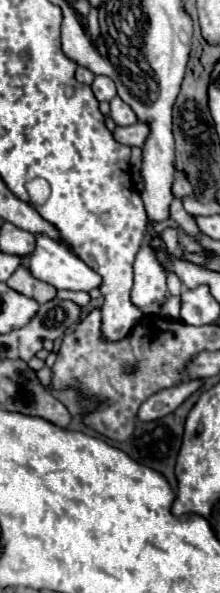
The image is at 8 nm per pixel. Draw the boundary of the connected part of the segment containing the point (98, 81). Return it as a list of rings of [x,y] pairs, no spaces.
[[[96,76],[92,82],[92,92],[98,102],[102,102],[102,100],[110,102],[116,96],[116,86],[112,84],[112,80],[108,76]]]

